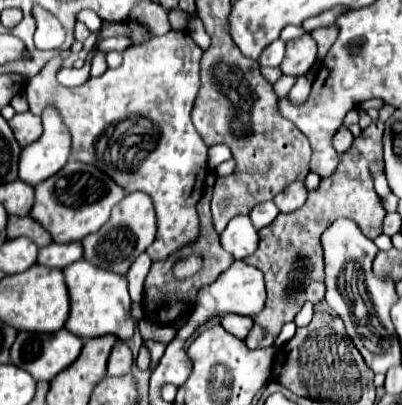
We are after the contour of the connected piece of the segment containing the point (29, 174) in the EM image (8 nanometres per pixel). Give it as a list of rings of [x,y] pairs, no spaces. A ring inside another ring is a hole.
[[[51,104],[43,110],[43,134],[39,142],[25,146],[19,158],[19,178],[35,186],[57,174],[69,160],[71,134],[63,124],[59,110]]]

